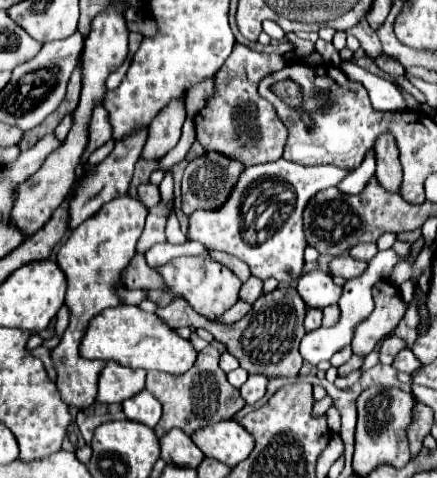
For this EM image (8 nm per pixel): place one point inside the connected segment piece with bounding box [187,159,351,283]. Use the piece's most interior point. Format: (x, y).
(261, 223)

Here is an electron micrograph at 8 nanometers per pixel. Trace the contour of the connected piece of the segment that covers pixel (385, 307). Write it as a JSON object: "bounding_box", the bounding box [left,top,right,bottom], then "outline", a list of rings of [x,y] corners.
{"bounding_box":[351,283,405,357],"outline":[[[381,283],[373,287],[373,301],[375,301],[375,311],[373,315],[357,327],[357,335],[353,337],[351,349],[359,357],[367,357],[377,341],[385,337],[387,333],[397,327],[397,323],[403,319],[405,313],[405,301],[399,293],[397,287]]]}

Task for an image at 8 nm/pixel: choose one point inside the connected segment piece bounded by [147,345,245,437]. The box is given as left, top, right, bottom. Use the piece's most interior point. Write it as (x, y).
(202, 396)

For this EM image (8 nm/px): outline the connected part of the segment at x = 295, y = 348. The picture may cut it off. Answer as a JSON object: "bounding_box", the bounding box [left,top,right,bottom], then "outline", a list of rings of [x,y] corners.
{"bounding_box":[159,287,307,377],"outline":[[[277,287],[273,293],[261,295],[251,307],[251,311],[233,325],[211,323],[209,319],[189,309],[189,305],[183,299],[175,299],[169,307],[159,309],[159,317],[173,329],[175,327],[209,329],[215,341],[223,343],[227,351],[239,359],[241,367],[247,373],[259,373],[265,377],[297,377],[303,365],[303,359],[299,355],[299,343],[301,343],[301,337],[305,335],[305,329],[303,329],[305,313],[307,313],[307,307],[301,295],[297,293],[297,287]]]}

